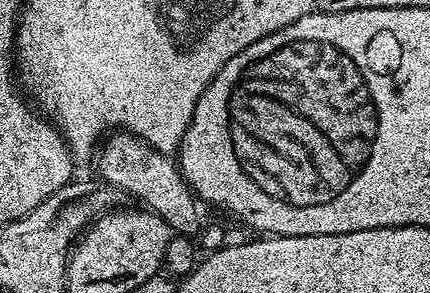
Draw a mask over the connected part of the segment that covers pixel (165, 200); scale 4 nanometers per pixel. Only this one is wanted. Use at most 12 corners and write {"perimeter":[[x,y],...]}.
{"perimeter":[[137,135],[101,144],[105,184],[171,232],[200,231],[199,204],[171,156]]}

